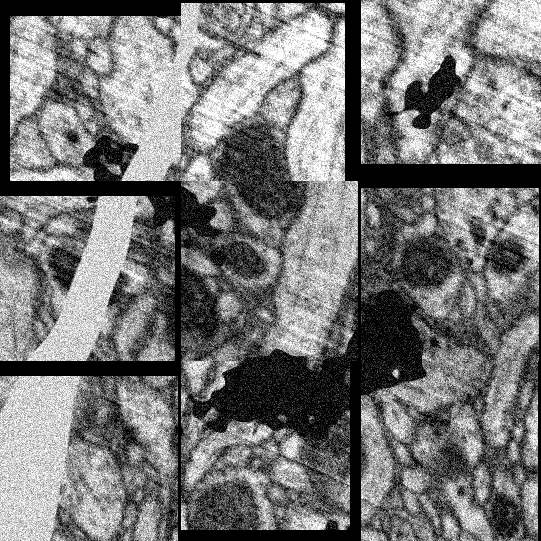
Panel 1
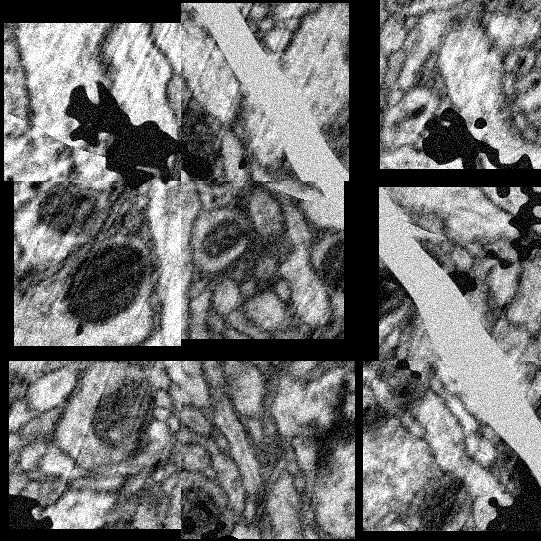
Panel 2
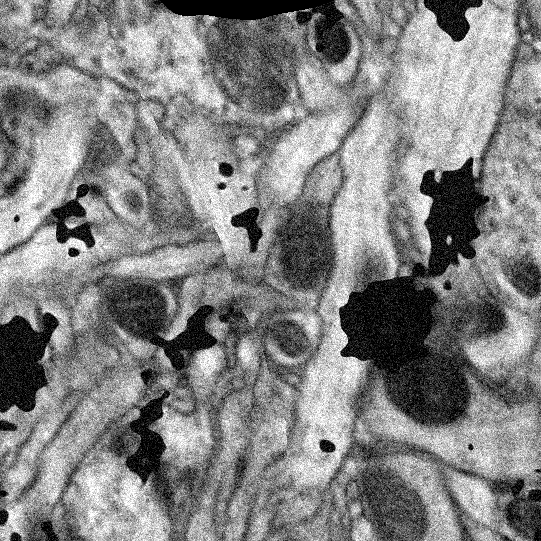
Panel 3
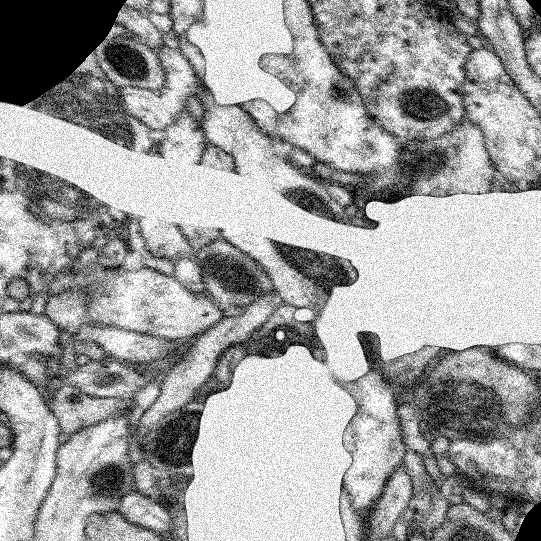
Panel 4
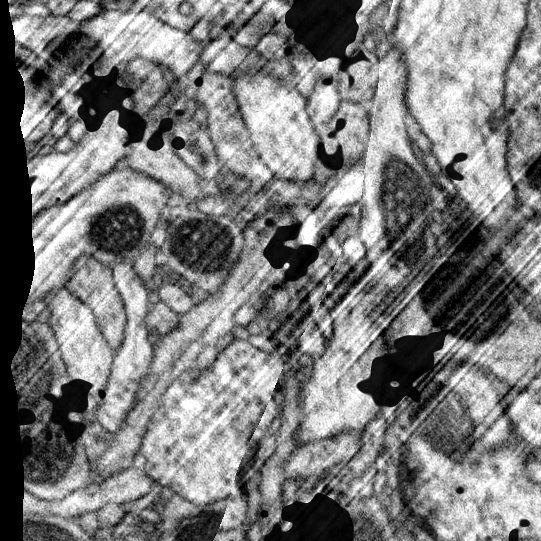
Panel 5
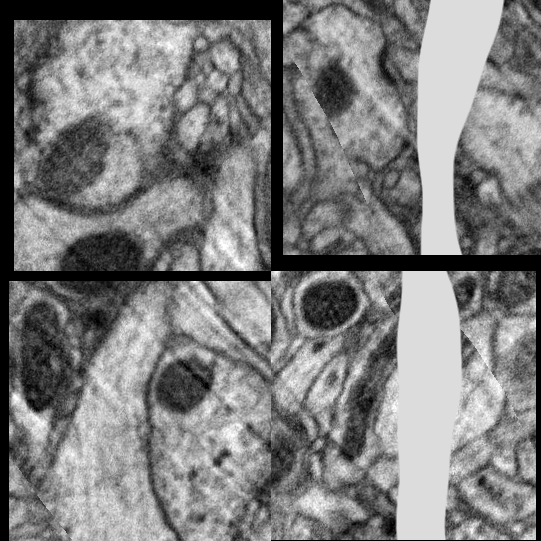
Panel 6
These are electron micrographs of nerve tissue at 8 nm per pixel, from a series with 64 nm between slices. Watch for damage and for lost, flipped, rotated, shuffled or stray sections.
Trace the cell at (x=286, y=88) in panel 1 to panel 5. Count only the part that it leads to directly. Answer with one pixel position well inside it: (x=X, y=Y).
(x=359, y=75)

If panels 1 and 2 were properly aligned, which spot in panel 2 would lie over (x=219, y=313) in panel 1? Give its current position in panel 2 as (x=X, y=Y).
(x=230, y=298)

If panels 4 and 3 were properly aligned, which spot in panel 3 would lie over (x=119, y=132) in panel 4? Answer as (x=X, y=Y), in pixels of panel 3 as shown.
(x=275, y=89)

